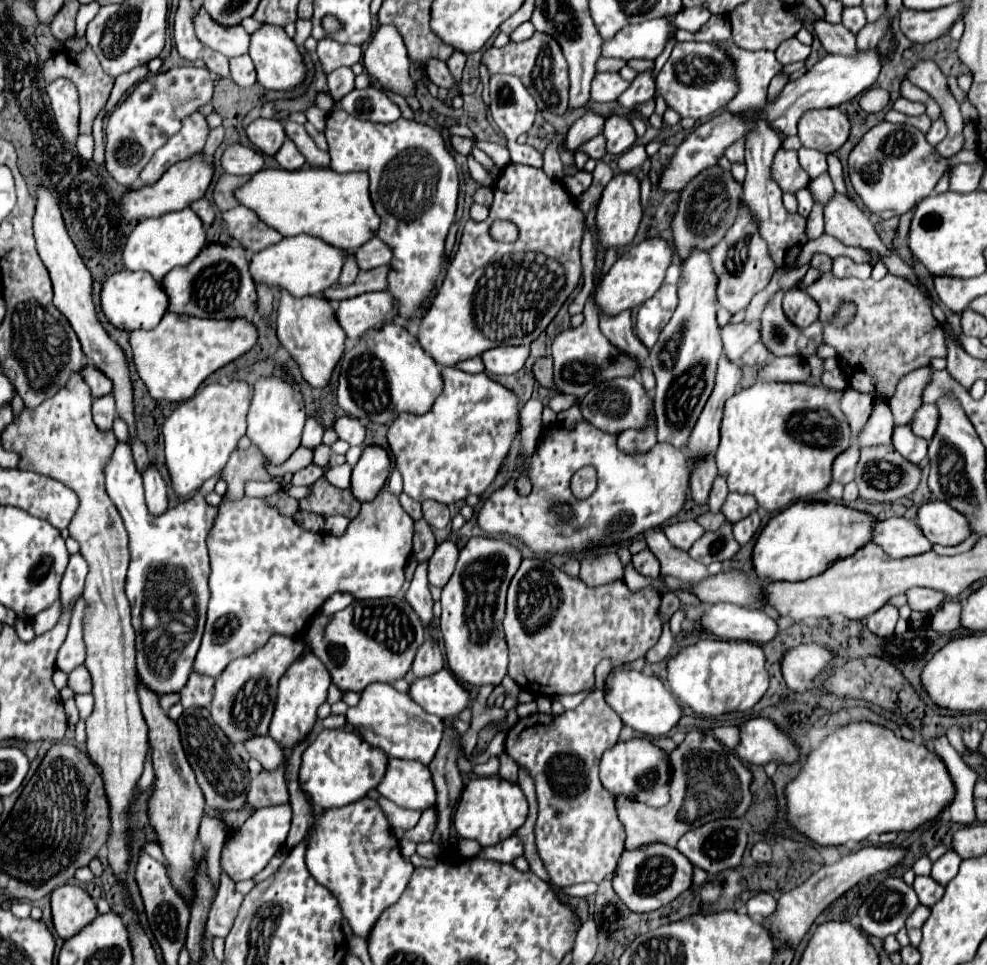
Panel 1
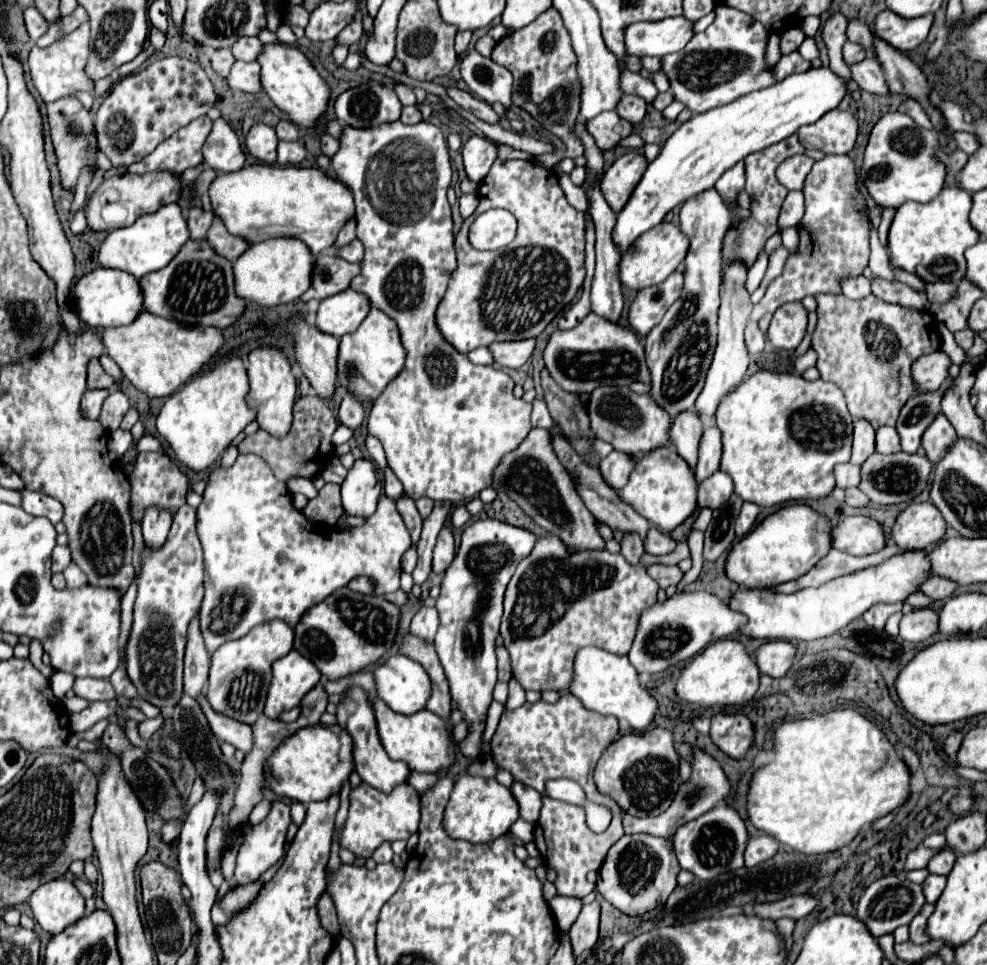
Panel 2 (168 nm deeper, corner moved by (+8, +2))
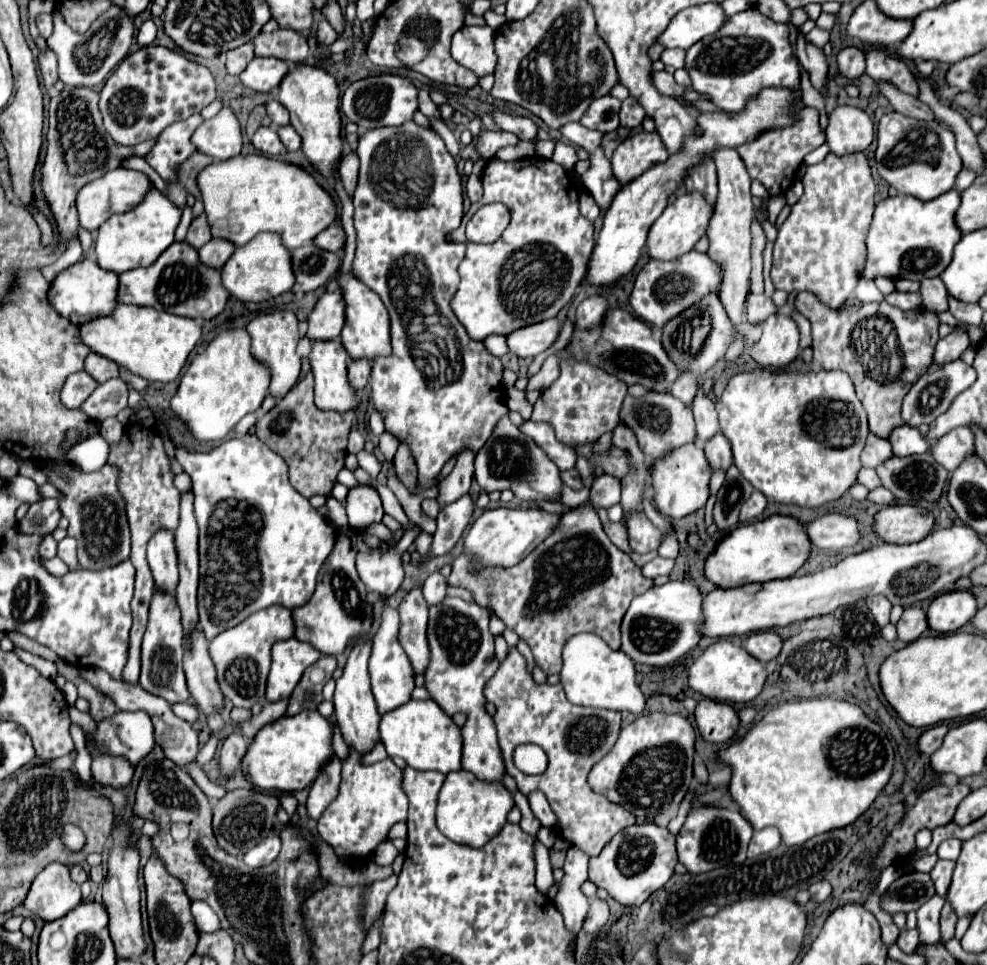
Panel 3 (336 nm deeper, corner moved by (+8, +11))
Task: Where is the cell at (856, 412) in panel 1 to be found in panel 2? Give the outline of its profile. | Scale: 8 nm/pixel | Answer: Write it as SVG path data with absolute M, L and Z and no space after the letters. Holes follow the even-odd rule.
M855 421L851 461L855 465L863 465L871 453L875 453L875 429L867 421Z

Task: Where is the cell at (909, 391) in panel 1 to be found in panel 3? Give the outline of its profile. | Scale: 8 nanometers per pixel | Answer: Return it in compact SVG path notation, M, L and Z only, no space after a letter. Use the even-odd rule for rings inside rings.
M957 328L953 334L949 334L937 342L935 354L933 354L933 364L943 366L943 364L957 360L965 352L967 346L969 346L967 334L961 328Z

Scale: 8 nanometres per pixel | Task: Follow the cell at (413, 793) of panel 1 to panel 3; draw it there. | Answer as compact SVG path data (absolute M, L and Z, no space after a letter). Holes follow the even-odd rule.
M367 638L353 644L347 666L343 670L343 676L337 680L337 688L335 688L335 696L333 696L335 718L341 728L343 740L349 748L353 748L359 754L369 754L377 746L377 742L381 742L381 736L379 736L379 718L381 716L379 716L375 698L371 694L369 672L367 672L369 656L371 656L371 642L367 642Z

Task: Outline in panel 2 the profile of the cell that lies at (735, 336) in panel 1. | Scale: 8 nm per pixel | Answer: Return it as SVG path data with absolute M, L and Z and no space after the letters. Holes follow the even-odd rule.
M827 155L817 161L805 179L805 215L799 229L799 247L789 255L783 273L767 287L765 297L753 307L749 319L759 321L765 313L775 313L777 307L801 301L805 295L841 293L841 281L857 277L869 263L869 233L871 219L865 195L857 185L857 169L849 155Z

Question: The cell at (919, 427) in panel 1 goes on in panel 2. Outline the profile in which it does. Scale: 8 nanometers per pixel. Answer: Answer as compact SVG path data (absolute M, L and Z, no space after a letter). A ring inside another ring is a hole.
M939 413L937 419L931 423L931 427L925 431L921 445L925 447L927 459L937 463L941 461L943 453L947 453L951 445L955 445L955 441L957 441L957 433L953 425L947 421L947 417L943 417L943 413Z

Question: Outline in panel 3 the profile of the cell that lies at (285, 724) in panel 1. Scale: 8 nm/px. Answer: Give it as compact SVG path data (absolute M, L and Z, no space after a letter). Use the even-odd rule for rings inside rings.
M297 638L273 644L273 662L267 680L267 700L287 700L303 672L321 658L321 652Z

